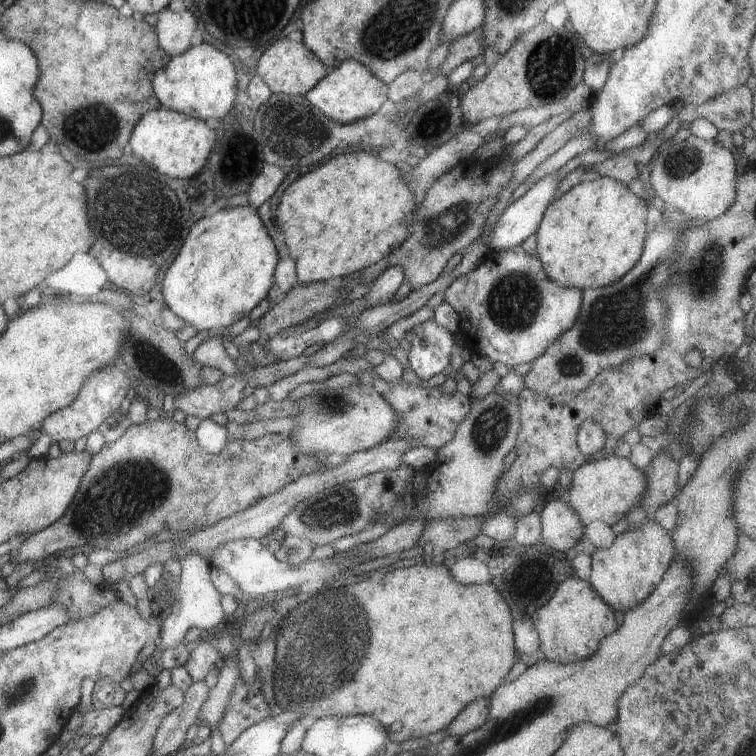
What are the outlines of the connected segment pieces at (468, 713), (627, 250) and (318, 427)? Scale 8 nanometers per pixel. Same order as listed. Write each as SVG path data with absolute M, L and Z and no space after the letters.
M479 698L466 704L453 720L449 721L449 726L444 729L451 736L463 736L465 732L477 730L486 720L489 714L489 699Z
M592 176L572 186L557 197L543 213L535 233L535 255L543 264L543 272L557 286L565 288L599 288L617 282L641 256L645 233L645 218L649 206L645 200L629 191L623 182L611 177Z
M349 385L348 388L335 388L313 392L310 396L298 400L297 414L293 417L295 426L287 433L289 440L305 454L327 452L329 454L347 454L353 456L356 452L369 450L393 436L393 428L397 428L397 416L391 406L383 400L371 386Z

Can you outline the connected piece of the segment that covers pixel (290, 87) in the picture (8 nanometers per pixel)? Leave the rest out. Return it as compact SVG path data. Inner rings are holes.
M283 37L276 38L267 45L263 54L257 59L254 73L267 84L273 94L304 96L327 74L325 67L321 60L317 60L313 56L313 52L309 52L309 48L305 48L302 41L293 42L289 38Z

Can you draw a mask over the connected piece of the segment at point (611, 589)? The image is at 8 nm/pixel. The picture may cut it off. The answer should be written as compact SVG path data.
M650 516L637 528L617 534L609 548L593 551L590 555L591 572L587 581L613 612L623 614L629 608L641 604L655 590L666 568L671 564L673 554L671 535Z

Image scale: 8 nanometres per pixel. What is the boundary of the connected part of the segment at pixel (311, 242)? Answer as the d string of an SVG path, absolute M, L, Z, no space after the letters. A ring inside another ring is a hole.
M358 149L333 156L325 164L293 180L279 198L275 218L284 234L289 257L294 260L297 282L309 284L347 277L383 260L405 242L415 209L413 194L394 163L381 160L373 150Z

